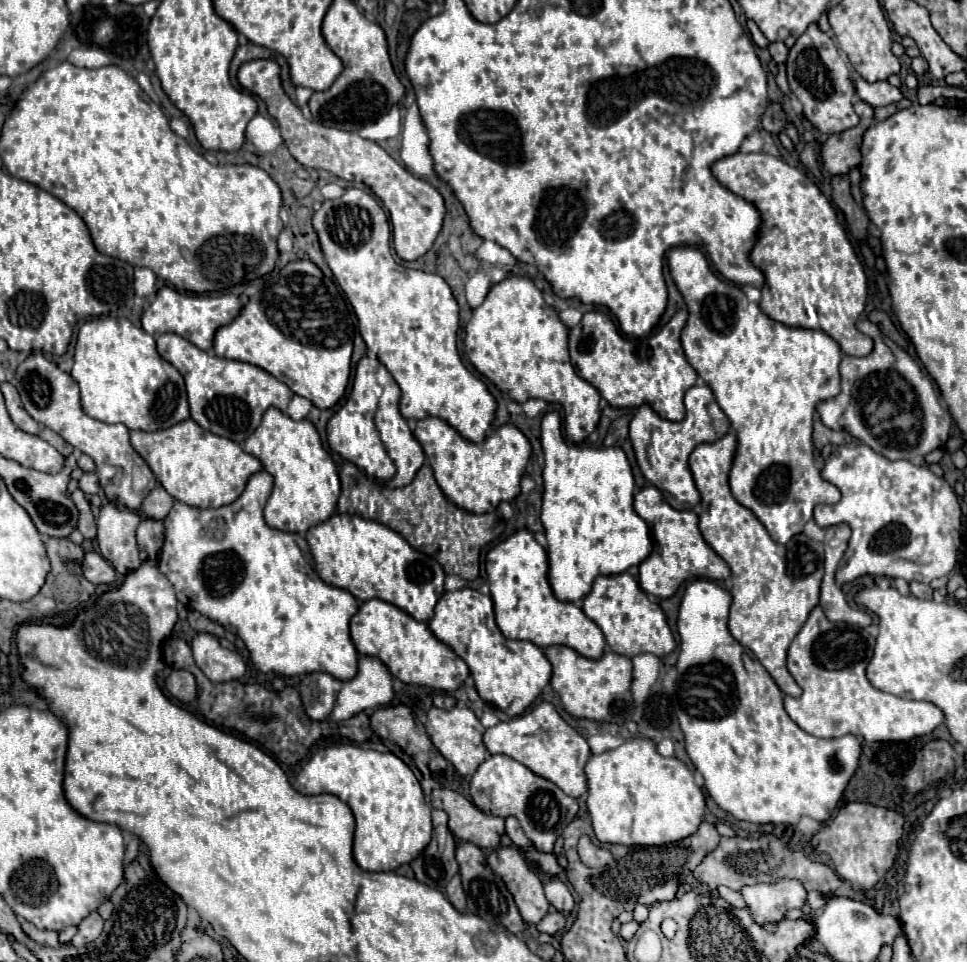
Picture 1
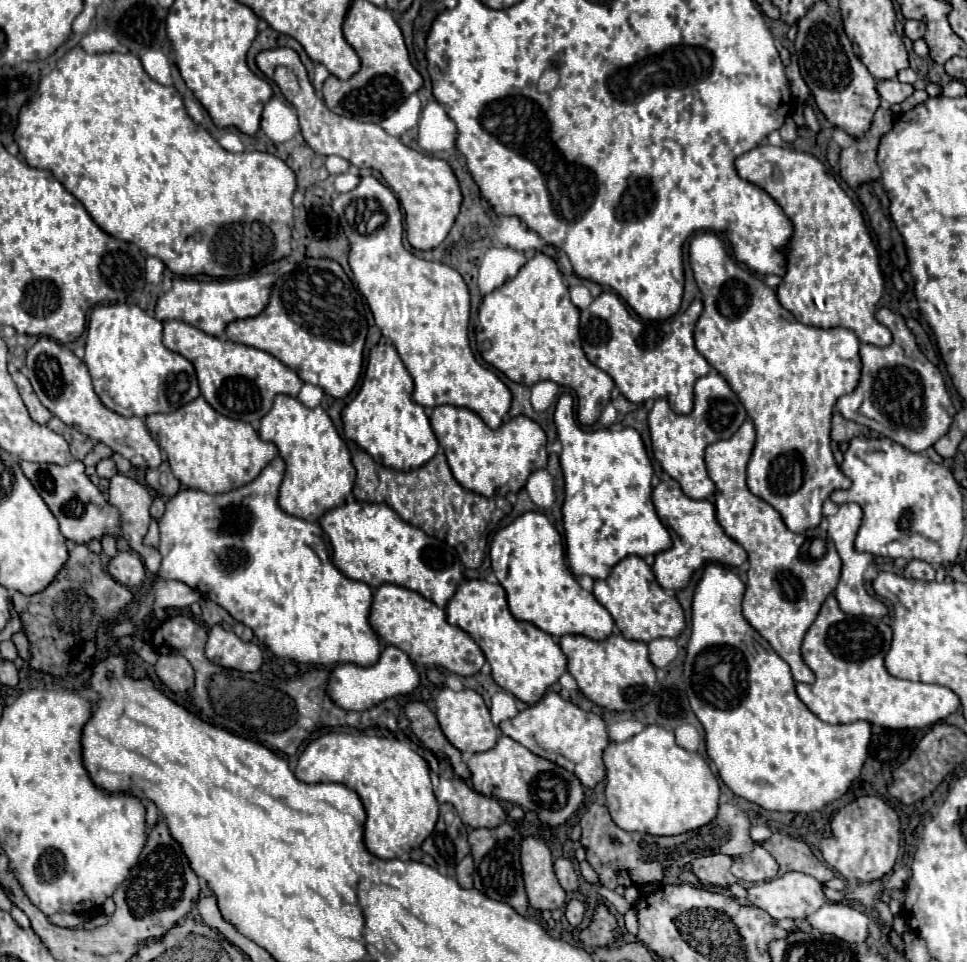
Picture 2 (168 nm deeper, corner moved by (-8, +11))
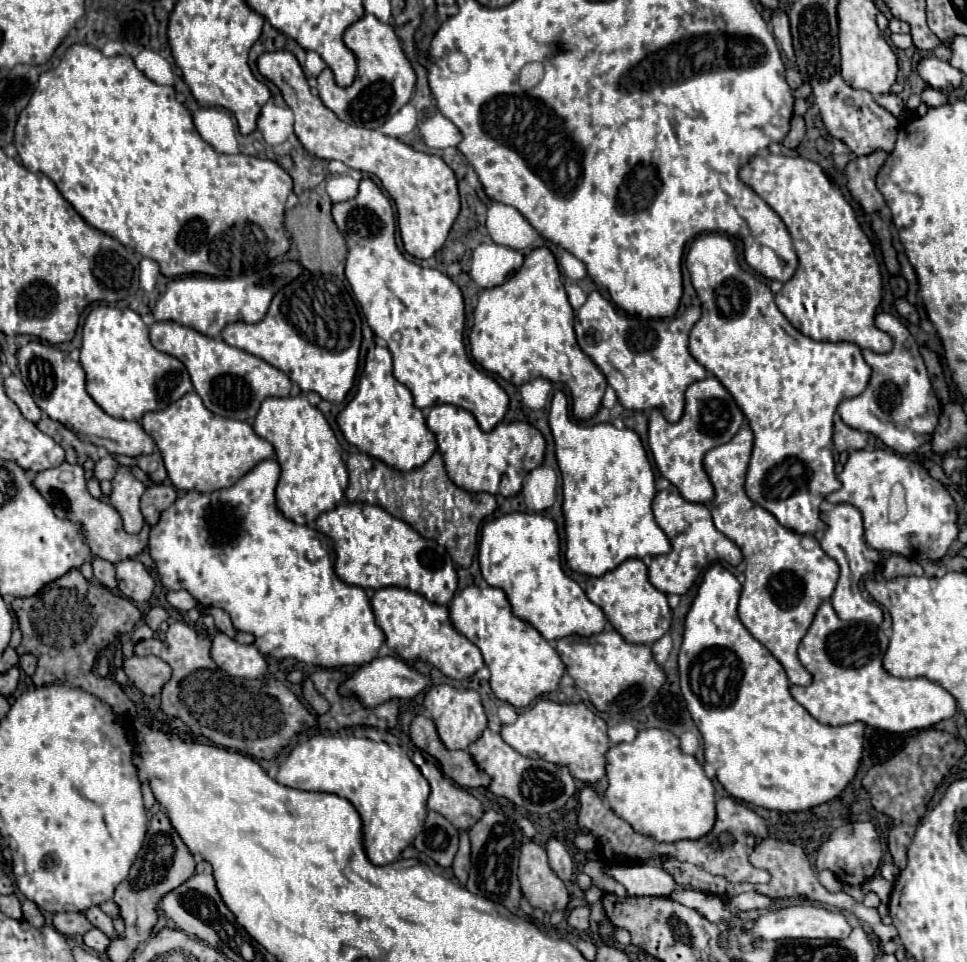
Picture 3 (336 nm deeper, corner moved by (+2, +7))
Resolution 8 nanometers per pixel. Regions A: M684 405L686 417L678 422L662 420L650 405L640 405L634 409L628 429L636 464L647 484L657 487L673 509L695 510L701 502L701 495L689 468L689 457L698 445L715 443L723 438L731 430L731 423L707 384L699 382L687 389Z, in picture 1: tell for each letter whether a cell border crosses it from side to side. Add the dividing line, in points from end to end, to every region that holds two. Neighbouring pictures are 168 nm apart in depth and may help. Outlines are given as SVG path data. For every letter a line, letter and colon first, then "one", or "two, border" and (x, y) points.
A: one

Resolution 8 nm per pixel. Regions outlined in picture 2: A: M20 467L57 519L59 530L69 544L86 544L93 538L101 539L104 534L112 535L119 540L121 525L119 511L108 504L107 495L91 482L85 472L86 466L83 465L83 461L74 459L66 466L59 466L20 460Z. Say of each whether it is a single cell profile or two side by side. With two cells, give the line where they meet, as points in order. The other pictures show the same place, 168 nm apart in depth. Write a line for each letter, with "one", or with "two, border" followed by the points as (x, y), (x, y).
A: one

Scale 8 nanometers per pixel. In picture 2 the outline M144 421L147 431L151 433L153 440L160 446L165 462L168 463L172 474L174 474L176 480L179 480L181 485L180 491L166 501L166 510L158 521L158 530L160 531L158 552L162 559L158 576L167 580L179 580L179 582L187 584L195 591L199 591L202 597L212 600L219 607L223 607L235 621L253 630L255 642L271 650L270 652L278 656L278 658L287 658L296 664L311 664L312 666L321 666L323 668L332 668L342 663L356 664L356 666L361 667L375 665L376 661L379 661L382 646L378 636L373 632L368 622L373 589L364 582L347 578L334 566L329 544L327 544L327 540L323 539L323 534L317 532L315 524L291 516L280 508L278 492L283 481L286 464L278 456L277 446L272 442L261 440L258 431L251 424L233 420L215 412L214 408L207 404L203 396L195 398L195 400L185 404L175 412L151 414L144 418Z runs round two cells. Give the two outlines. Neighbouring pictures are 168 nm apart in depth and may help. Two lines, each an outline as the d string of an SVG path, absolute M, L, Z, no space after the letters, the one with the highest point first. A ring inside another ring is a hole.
M203 396L175 412L151 414L144 421L181 488L225 494L249 484L278 455L277 446L261 440L251 424L218 414Z
M277 455L274 460L271 460L263 468L263 471L260 472L257 478L249 482L249 484L245 484L242 488L235 488L235 490L230 490L230 492L225 494L213 495L201 492L201 490L181 488L175 496L169 498L166 501L166 510L158 521L158 530L160 531L160 546L158 547L158 552L162 559L158 576L167 580L179 580L179 582L187 584L187 586L195 589L195 591L199 591L202 597L212 600L219 607L223 607L235 621L253 630L255 633L255 642L271 650L270 652L278 656L278 658L287 658L296 664L311 664L312 666L321 666L323 668L332 668L342 663L356 664L356 666L361 667L375 665L376 661L379 661L382 646L378 640L378 636L373 632L368 622L373 599L373 589L364 582L347 578L347 576L344 576L334 566L329 544L327 544L327 540L323 539L323 534L317 532L317 526L315 524L291 516L280 508L278 492L283 481L285 467L285 461Z

